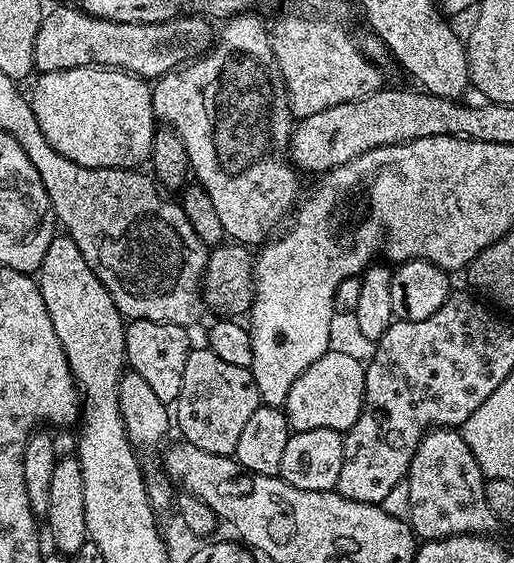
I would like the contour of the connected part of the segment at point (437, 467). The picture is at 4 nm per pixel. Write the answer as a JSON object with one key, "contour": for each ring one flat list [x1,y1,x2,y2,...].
{"contour":[[443,427,429,431,418,443,406,480,410,487,407,520,417,538,441,541,458,535,495,534,498,522,486,503,486,478,466,447,463,432]]}

